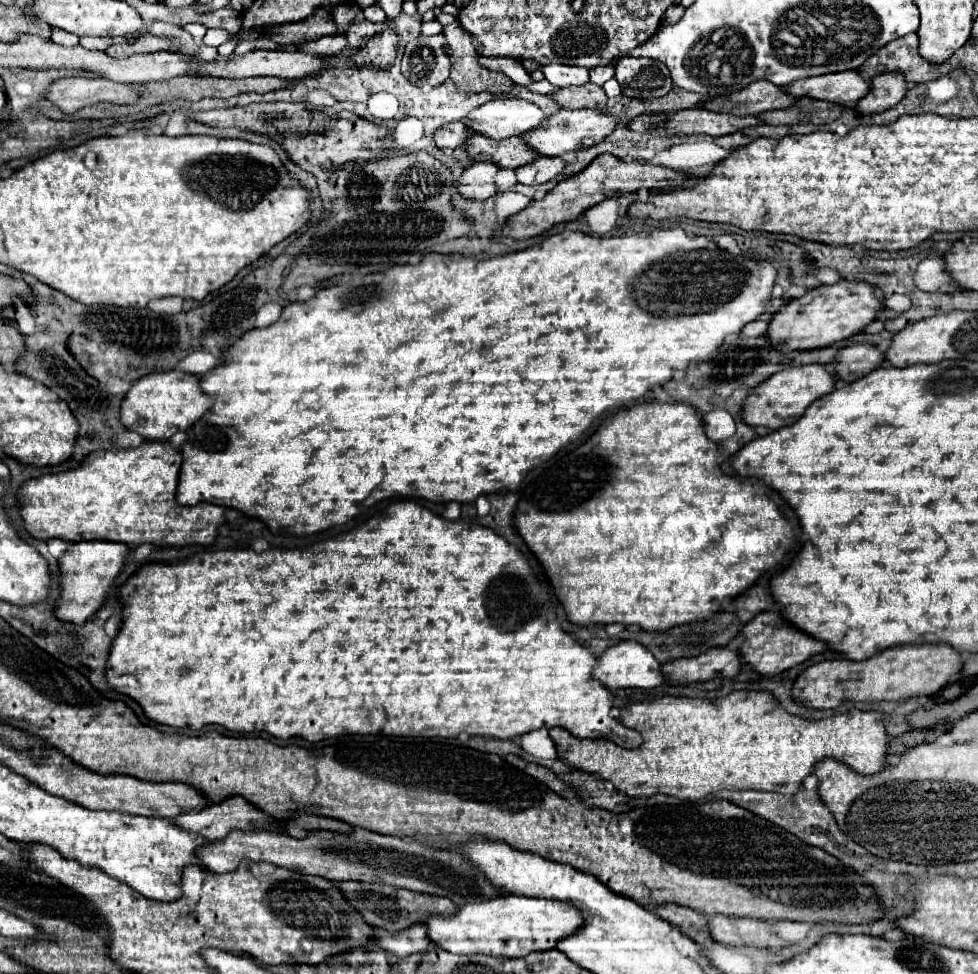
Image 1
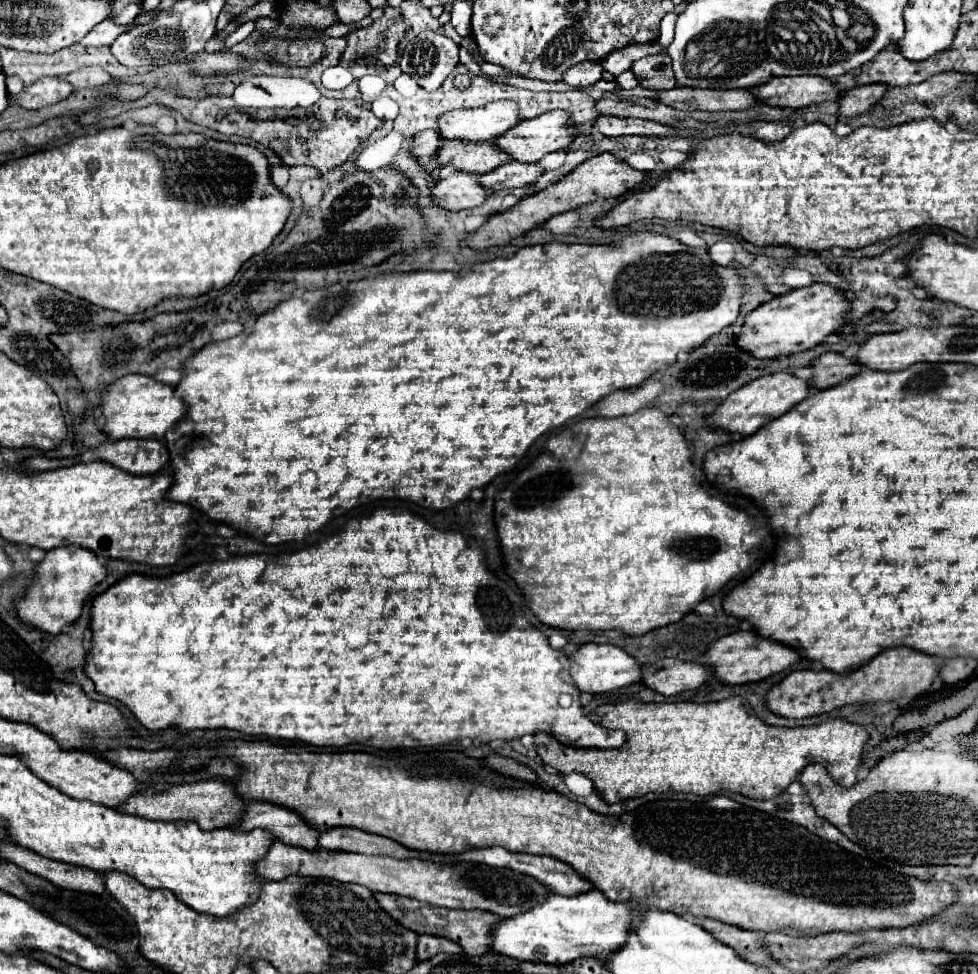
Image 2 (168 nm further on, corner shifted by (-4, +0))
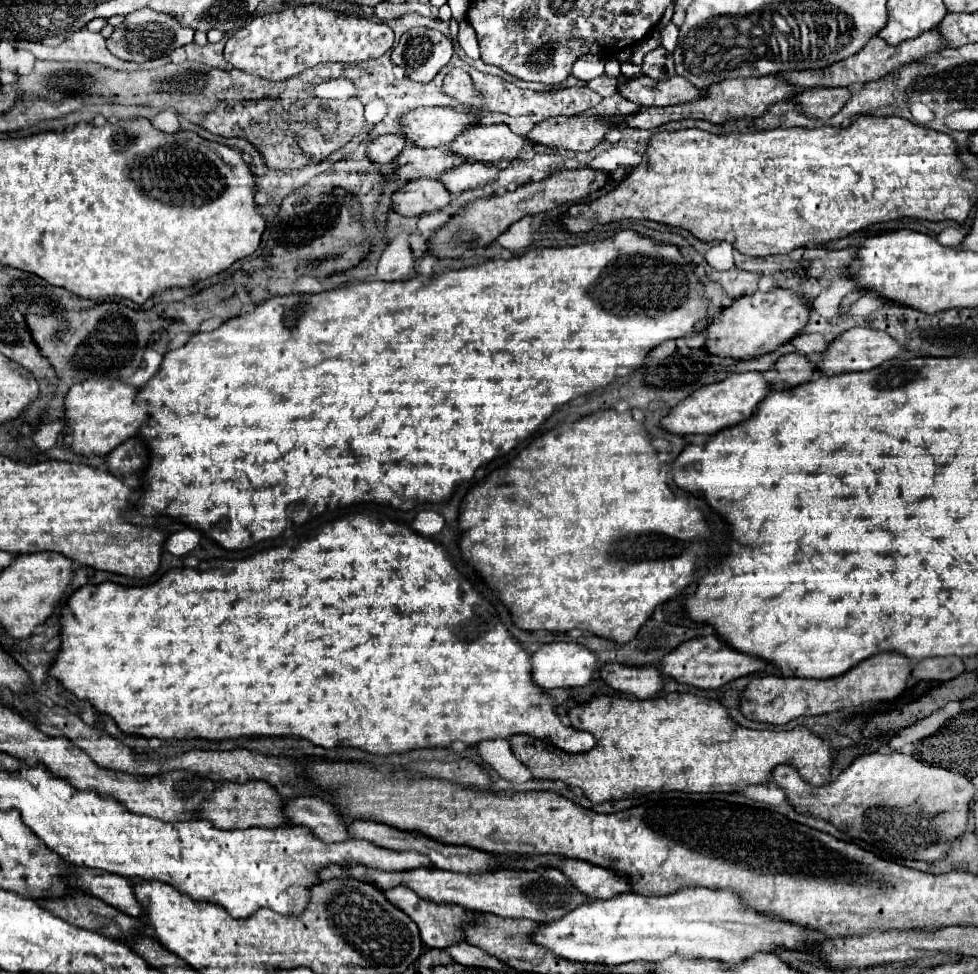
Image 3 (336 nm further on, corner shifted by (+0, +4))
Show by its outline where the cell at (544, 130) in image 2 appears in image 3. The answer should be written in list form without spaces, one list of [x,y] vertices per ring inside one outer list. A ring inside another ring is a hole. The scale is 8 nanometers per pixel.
[[[478,124],[460,134],[450,144],[450,150],[470,162],[492,164],[498,160],[516,160],[518,154],[530,146],[532,142],[526,136],[514,134],[508,124]]]

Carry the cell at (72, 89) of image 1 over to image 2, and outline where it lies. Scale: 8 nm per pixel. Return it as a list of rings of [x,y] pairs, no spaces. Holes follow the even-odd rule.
[[[42,78],[36,80],[32,86],[22,88],[20,94],[12,96],[12,102],[26,110],[38,110],[42,106],[50,106],[68,98],[72,90],[72,84],[62,78]]]

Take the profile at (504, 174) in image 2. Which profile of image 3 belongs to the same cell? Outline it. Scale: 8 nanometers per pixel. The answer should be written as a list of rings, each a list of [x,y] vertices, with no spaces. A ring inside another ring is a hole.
[[[468,162],[438,176],[438,180],[442,180],[450,192],[464,192],[464,190],[492,184],[498,178],[498,174],[500,174],[500,168],[496,166],[490,166],[484,162]]]

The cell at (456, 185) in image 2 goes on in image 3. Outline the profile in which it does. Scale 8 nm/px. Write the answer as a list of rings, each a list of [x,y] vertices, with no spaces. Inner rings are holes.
[[[422,178],[408,182],[400,192],[392,196],[394,210],[402,216],[420,216],[450,206],[456,194],[446,192],[446,186],[436,178]]]

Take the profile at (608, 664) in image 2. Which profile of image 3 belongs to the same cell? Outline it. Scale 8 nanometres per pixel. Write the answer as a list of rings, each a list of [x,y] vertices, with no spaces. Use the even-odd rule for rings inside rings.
[[[552,642],[552,644],[544,644],[532,656],[532,678],[544,690],[578,688],[578,686],[590,684],[596,678],[598,666],[600,666],[600,660],[598,660],[596,652],[592,652],[590,648],[576,644],[576,642]]]

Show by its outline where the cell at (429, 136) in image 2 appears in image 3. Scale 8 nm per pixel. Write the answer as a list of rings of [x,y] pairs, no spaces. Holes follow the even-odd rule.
[[[388,134],[388,136],[380,136],[376,140],[370,142],[368,146],[368,158],[376,164],[384,164],[384,162],[392,162],[398,152],[402,152],[402,148],[406,146],[406,136],[402,134]]]

